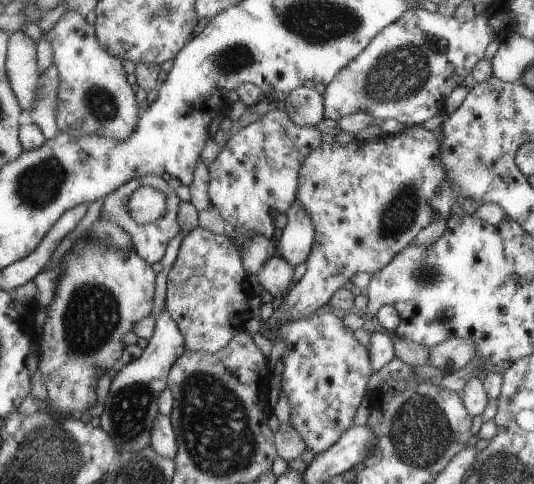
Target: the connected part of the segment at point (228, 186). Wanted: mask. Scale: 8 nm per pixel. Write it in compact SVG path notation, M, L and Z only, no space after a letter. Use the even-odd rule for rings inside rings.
M274 107L257 121L249 123L231 135L224 147L219 149L216 158L207 166L209 169L207 192L210 203L218 210L227 225L237 231L237 234L241 236L260 234L270 239L274 233L272 217L276 213L284 213L291 206L290 203L296 195L297 175L302 160L310 151L321 145L321 135L316 126L294 124L285 112Z

